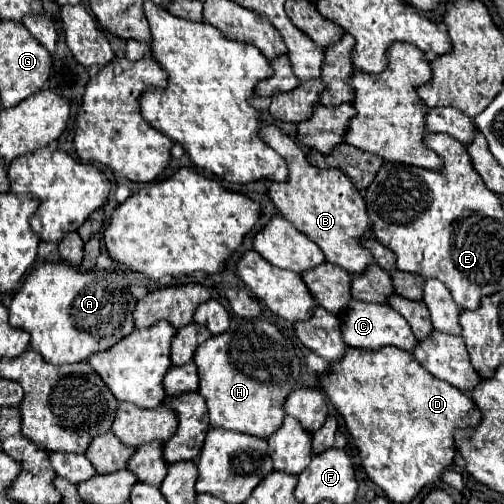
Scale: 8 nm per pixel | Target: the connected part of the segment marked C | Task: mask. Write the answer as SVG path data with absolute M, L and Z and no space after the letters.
M351 299L341 315L341 337L347 345L359 349L379 349L383 345L393 345L409 351L417 343L409 323L393 307L387 303L363 303L359 299Z

